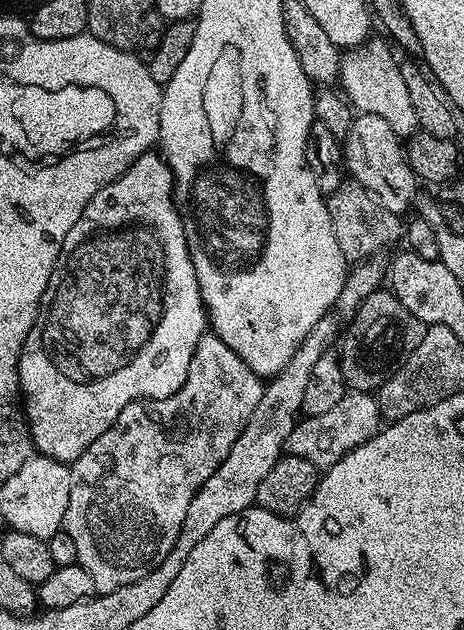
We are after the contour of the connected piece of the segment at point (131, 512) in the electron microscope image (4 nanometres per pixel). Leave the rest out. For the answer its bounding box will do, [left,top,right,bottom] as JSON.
[63,332,265,594]

